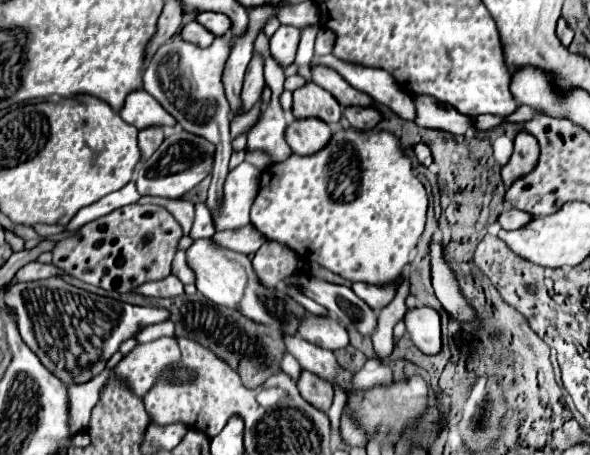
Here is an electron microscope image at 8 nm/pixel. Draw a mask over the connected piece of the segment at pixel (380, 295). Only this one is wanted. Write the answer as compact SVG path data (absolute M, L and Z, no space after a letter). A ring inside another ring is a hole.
M406 272L400 274L400 280L396 280L396 284L382 284L382 286L374 286L374 284L366 284L366 282L354 282L352 290L356 292L356 296L360 296L372 310L380 310L384 306L388 306L392 302L392 298L396 296L402 280L406 278Z

